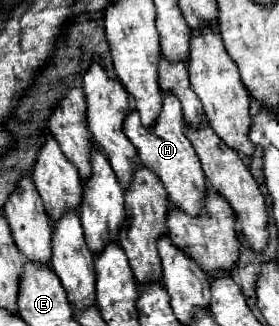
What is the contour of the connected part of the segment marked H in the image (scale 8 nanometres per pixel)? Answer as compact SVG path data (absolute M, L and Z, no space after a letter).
M171 93L163 95L163 111L159 115L159 121L153 125L153 129L147 129L141 125L137 111L129 111L123 127L125 127L125 135L137 147L141 163L147 169L151 169L161 179L161 183L165 185L165 189L169 193L169 201L191 217L199 215L203 205L205 205L207 185L205 185L205 175L203 175L199 157L195 153L195 147L191 145L191 141L185 135L179 99L175 99Z

